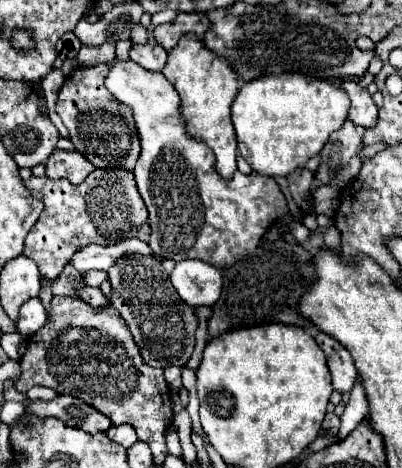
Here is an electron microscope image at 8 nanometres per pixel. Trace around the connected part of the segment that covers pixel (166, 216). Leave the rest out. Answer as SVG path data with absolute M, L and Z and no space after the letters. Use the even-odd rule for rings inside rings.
M114 60L106 88L134 112L142 142L134 178L150 214L152 236L148 244L156 256L174 262L198 258L216 268L228 268L254 252L266 230L288 214L288 202L274 178L256 172L236 172L232 180L218 176L210 148L186 136L180 96L162 72L144 70L132 60Z

